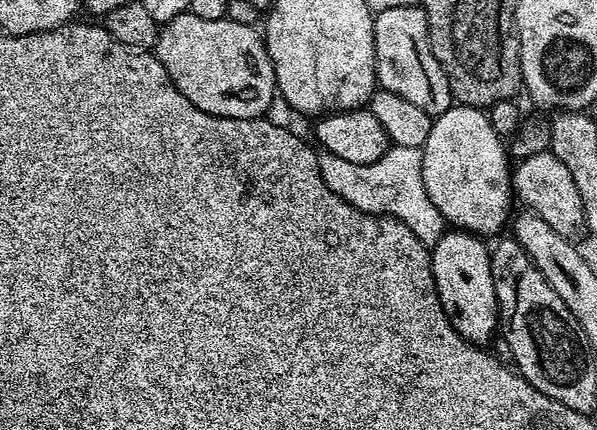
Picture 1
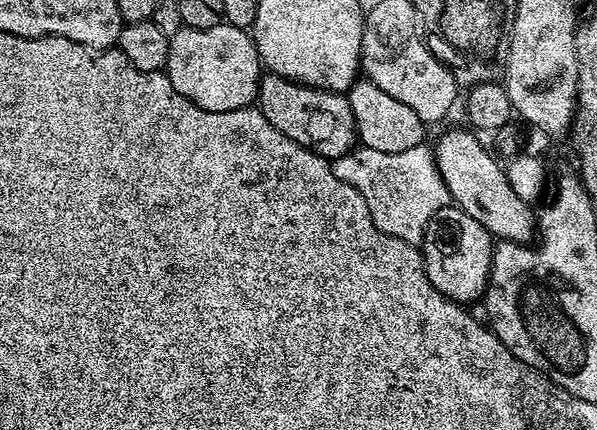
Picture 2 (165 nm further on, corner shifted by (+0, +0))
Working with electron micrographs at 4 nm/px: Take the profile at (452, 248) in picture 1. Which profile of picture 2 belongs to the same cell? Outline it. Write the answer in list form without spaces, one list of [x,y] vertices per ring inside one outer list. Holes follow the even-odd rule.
[[[455,206],[438,210],[438,214],[434,214],[434,218],[430,218],[430,222],[426,226],[426,234],[422,245],[426,274],[430,278],[430,282],[434,282],[436,289],[446,298],[455,300],[456,303],[465,306],[471,305],[471,300],[476,300],[479,296],[481,299],[485,295],[488,276],[492,272],[493,247],[494,237],[486,230],[486,226],[482,226],[482,222],[470,218],[470,214],[466,214],[461,208]]]

